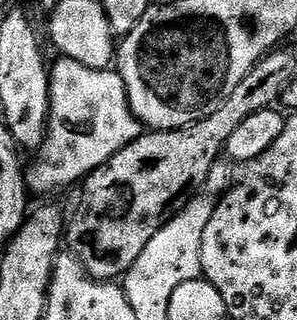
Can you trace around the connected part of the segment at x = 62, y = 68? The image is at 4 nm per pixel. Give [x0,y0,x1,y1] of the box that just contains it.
[25,56,143,194]

